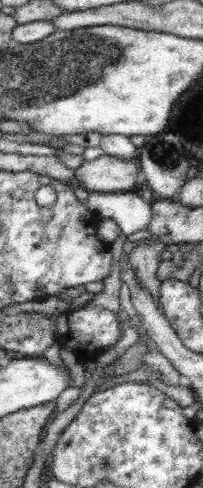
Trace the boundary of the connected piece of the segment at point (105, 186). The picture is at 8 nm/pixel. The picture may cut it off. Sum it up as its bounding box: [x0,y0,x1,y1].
[74,154,140,192]

